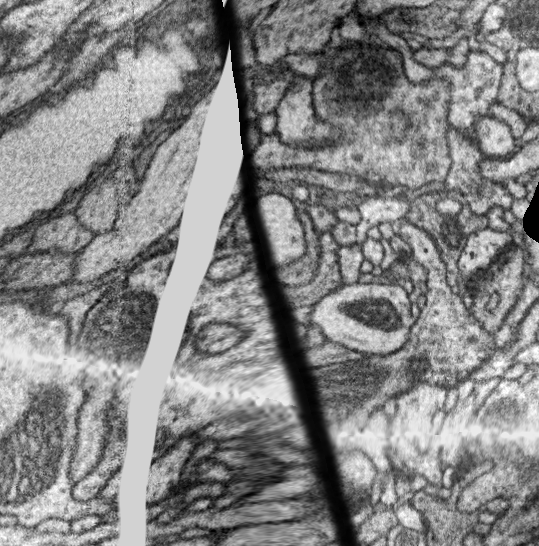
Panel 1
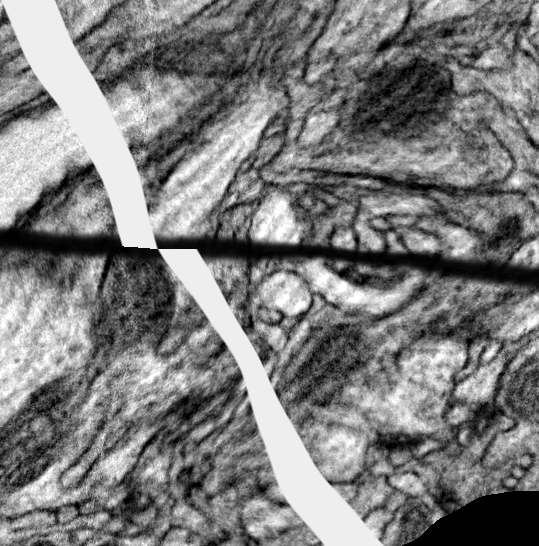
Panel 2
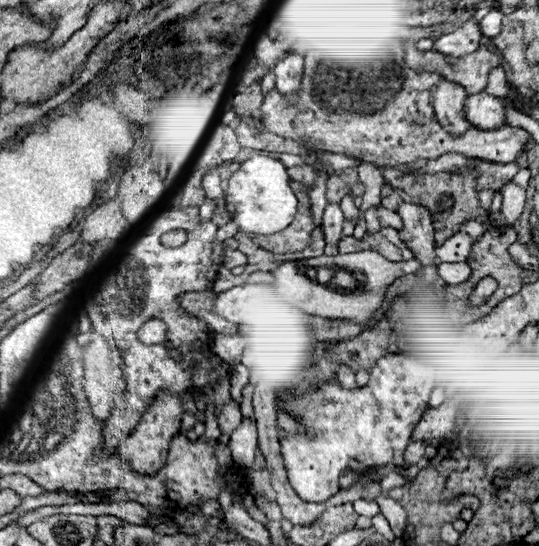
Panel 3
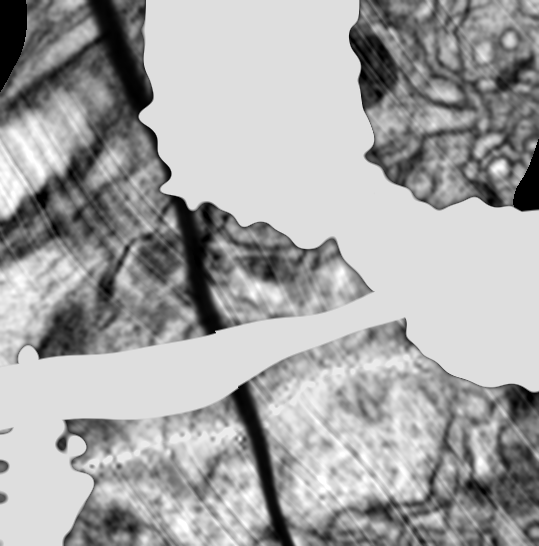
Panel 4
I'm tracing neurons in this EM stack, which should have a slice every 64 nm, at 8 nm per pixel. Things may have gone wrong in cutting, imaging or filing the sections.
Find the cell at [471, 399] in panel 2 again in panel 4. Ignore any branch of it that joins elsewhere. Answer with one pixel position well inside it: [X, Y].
[445, 484]

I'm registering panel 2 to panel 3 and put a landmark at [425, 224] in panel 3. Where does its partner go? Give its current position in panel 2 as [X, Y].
[481, 251]

